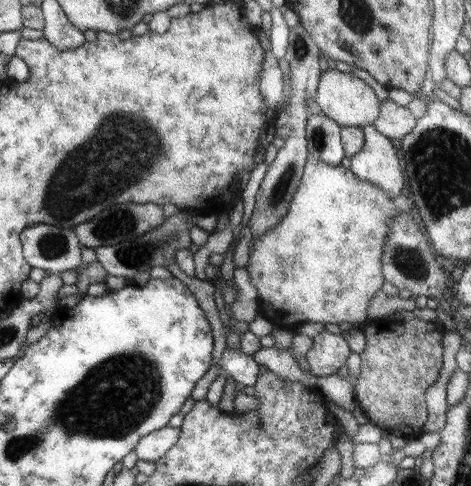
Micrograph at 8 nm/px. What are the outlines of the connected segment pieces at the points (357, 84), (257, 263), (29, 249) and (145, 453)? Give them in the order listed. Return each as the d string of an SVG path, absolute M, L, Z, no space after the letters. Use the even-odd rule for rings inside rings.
M336 68L328 69L321 74L315 101L320 106L320 110L341 127L364 128L373 124L381 111L381 102L376 97L374 89L354 73L344 73Z
M309 156L304 165L299 187L290 203L288 214L284 217L284 220L282 220L276 228L268 232L268 234L260 238L254 238L252 241L250 259L246 268L251 276L251 283L257 288L260 300L259 312L272 322L275 327L280 329L297 328L306 322L320 322L320 324L350 322L350 324L354 326L357 326L359 322L366 323L366 321L369 320L366 310L368 310L368 306L370 306L370 300L380 292L382 284L385 282L382 270L382 255L384 254L385 240L389 235L393 218L395 218L399 212L404 211L405 208L412 210L410 201L404 201L401 198L392 198L389 192L382 190L379 186L371 182L360 180L350 169L346 169L341 164L332 166L327 162L322 162L320 159L314 158L314 156Z
M35 224L21 233L23 254L31 268L41 268L48 274L75 270L82 264L82 249L73 228Z
M166 426L142 437L135 448L137 457L146 462L156 462L168 453L170 448L180 440L179 428Z

